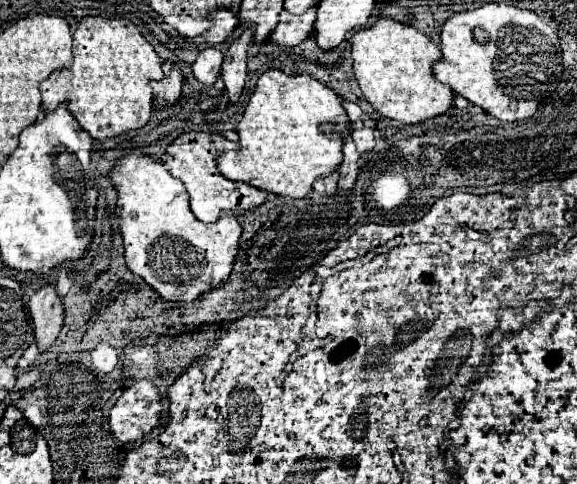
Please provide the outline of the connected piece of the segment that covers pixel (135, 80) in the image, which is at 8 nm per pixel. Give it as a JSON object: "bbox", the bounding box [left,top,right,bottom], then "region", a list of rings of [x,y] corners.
{"bbox":[42,16,162,140],"region":[[[84,16],[74,32],[74,60],[70,68],[58,68],[42,84],[42,110],[50,112],[60,102],[68,102],[68,110],[82,124],[82,128],[96,140],[106,140],[116,134],[144,126],[152,114],[152,80],[162,80],[162,60],[154,46],[142,36],[140,28],[128,18]]]}

